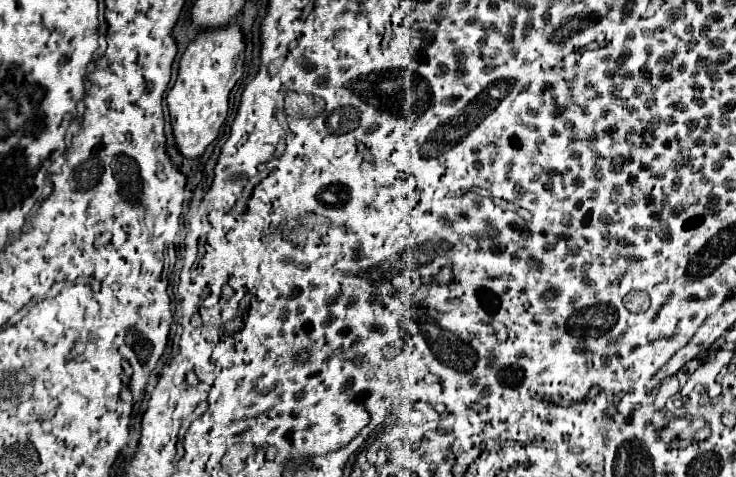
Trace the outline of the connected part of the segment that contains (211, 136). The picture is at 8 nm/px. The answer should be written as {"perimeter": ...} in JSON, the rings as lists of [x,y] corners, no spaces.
{"perimeter":[[[239,26],[205,30],[187,46],[181,56],[179,78],[167,94],[173,138],[183,158],[195,160],[203,156],[205,148],[219,136],[229,110],[229,92],[243,74],[243,60],[245,40]]]}

